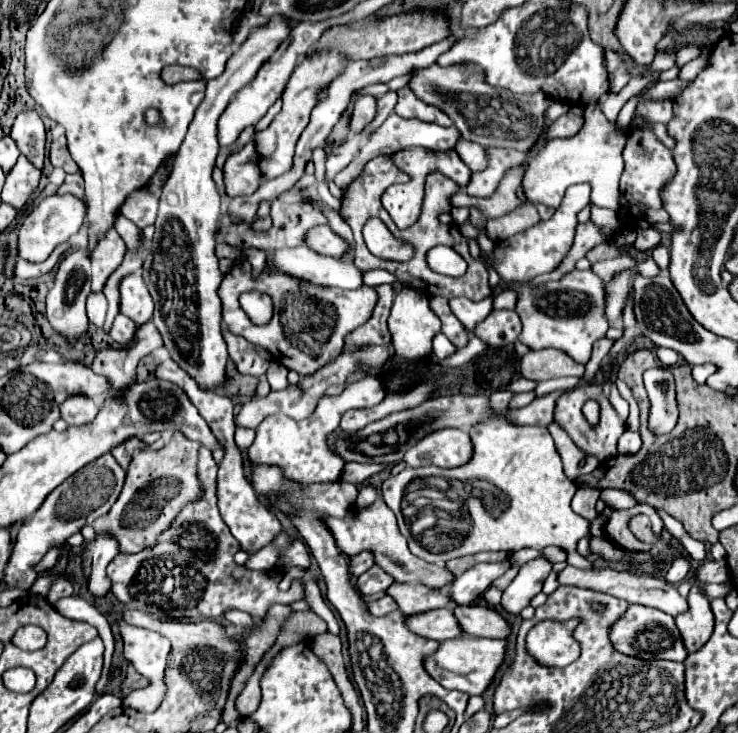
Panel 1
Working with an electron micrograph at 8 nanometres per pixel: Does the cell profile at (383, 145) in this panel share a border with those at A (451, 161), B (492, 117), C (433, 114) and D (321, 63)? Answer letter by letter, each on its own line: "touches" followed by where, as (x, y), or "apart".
A: touches (422, 146)
B: touches (458, 129)
C: touches (429, 121)
D: apart

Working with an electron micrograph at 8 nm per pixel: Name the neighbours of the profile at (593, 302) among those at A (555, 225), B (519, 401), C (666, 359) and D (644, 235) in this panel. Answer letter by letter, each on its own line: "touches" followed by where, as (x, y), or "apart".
A: touches (518, 284)
B: apart
C: apart
D: apart

